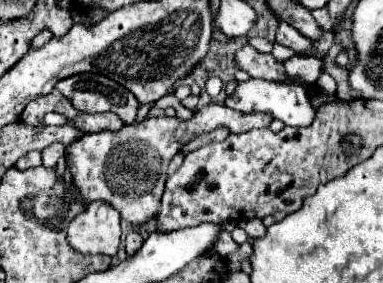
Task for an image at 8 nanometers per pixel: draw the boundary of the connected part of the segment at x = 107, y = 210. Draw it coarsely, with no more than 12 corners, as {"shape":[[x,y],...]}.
{"shape":[[94,201],[68,225],[80,253],[116,255],[120,213]]}

